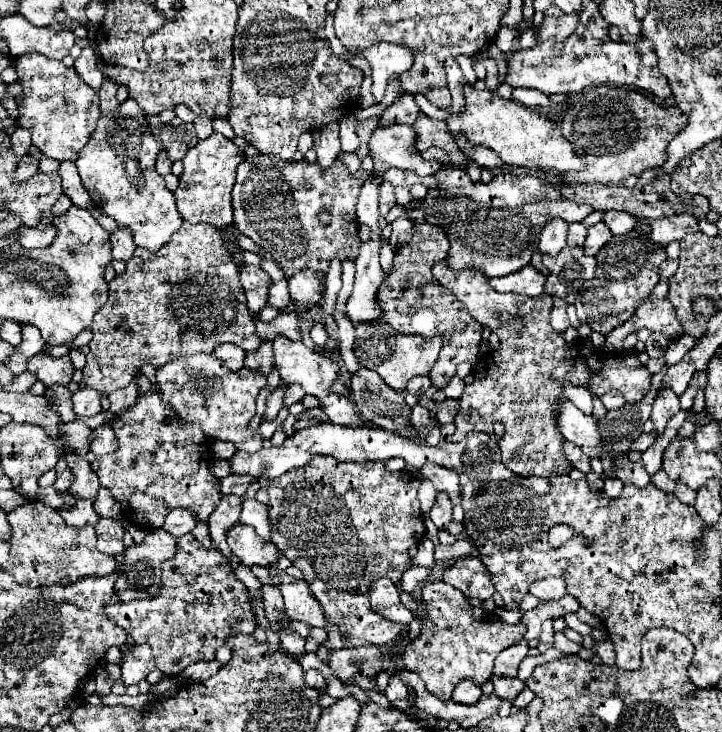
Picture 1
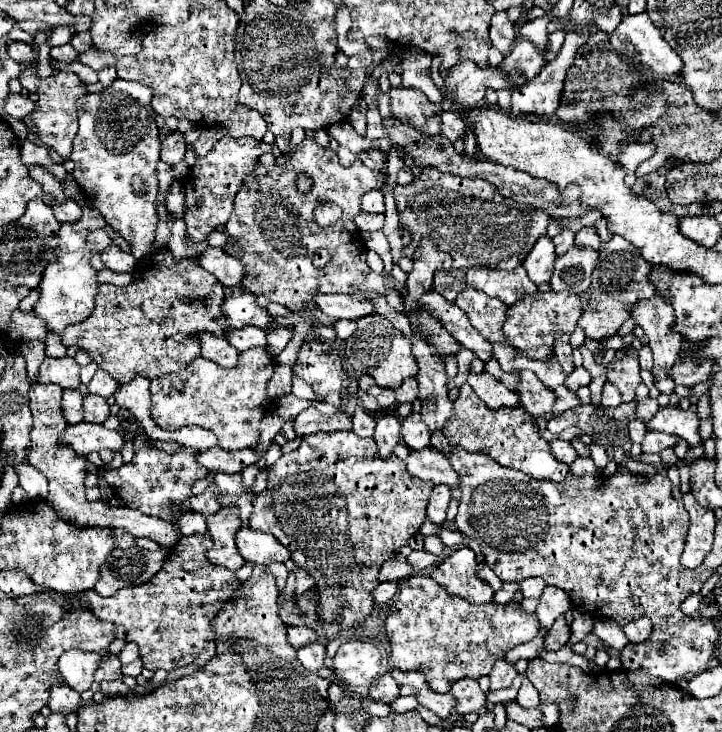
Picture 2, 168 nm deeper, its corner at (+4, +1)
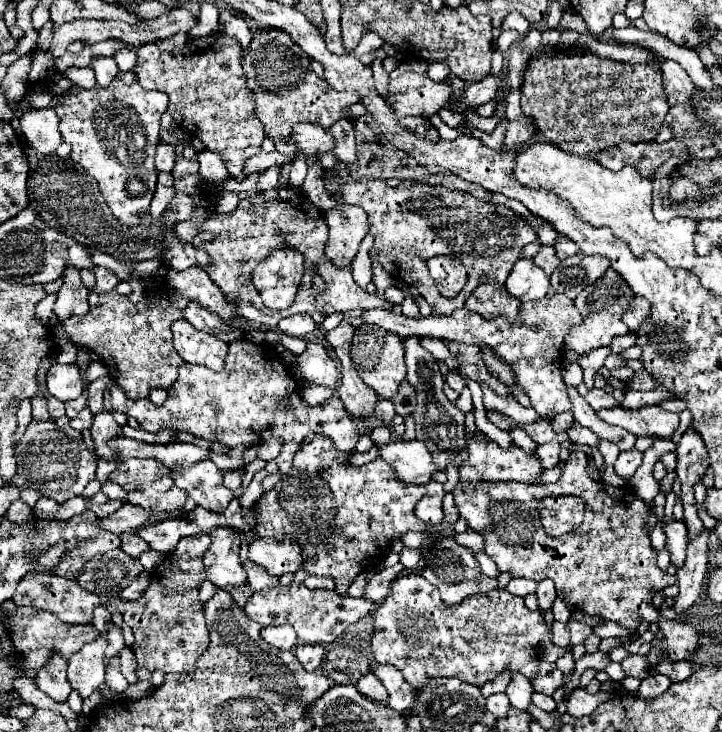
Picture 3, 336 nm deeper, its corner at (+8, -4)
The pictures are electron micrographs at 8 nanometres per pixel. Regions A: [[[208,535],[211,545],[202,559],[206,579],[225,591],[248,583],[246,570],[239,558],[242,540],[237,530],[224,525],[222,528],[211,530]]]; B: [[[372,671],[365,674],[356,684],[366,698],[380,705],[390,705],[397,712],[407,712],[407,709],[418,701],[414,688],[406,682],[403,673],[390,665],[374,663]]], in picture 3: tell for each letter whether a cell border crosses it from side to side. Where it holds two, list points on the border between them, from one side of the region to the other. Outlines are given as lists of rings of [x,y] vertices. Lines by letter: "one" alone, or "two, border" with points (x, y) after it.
A: one
B: two, border (371, 672), (385, 688), (389, 703)

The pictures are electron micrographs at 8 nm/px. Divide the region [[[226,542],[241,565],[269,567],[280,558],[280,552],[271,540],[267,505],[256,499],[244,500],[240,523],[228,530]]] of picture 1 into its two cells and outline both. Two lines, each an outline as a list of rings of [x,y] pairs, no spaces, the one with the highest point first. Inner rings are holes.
[[[256,499],[244,500],[240,523],[252,526],[258,538],[265,543],[272,543],[271,522],[266,504],[261,504]]]
[[[237,523],[228,530],[226,542],[232,555],[237,556],[241,565],[269,567],[277,563],[280,552],[273,543],[265,543],[252,526]]]

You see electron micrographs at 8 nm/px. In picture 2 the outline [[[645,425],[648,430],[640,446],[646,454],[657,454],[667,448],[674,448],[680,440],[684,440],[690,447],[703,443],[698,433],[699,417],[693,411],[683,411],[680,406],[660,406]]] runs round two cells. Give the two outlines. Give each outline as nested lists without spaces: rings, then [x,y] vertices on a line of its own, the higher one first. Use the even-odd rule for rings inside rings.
[[[667,405],[659,410],[649,421],[645,422],[648,430],[670,433],[684,440],[690,447],[700,446],[703,442],[698,433],[699,417],[690,410]]]
[[[647,430],[640,446],[642,447],[642,451],[646,454],[657,454],[667,448],[674,448],[679,441],[680,437],[676,437],[670,433]]]

